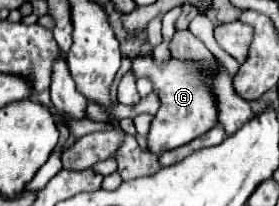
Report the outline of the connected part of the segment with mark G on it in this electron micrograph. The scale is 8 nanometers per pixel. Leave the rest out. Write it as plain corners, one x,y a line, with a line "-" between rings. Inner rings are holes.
151,55
133,59
133,73
137,77
143,77
143,75
151,77
153,91
161,99
161,109
151,121
151,127
147,133
147,149
151,153
159,155
163,151
177,149
217,125
215,97
211,95
211,87
207,87
207,71
209,71
207,63
199,63
195,67
191,63
179,63
179,59
169,59
165,65
157,65

